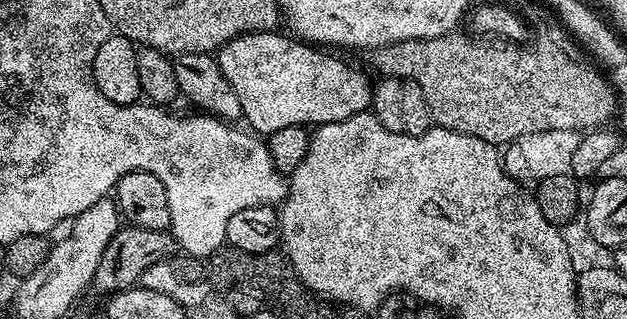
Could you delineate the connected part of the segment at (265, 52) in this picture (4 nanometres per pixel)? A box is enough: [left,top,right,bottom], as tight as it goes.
[217,33,372,136]

